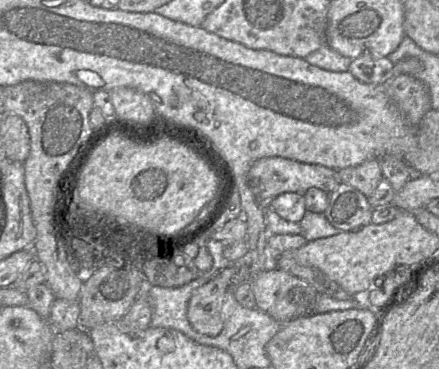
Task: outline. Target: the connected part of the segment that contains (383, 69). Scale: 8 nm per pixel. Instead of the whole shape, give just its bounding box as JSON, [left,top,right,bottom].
[348,55,394,84]

